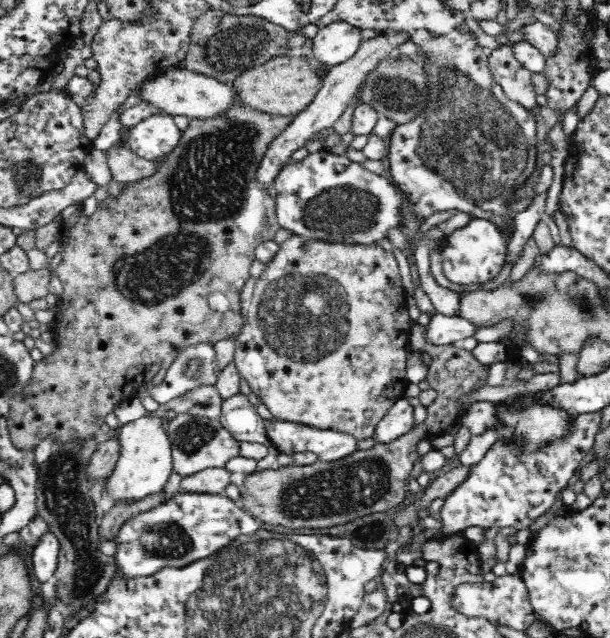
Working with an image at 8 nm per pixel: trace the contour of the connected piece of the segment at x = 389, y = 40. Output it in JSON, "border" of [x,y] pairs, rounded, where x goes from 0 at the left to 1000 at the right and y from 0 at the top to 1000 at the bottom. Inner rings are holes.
{"border":[[[638,47],[618,52],[618,58],[592,66],[585,82],[570,96],[543,105],[538,118],[533,119],[528,139],[520,146],[515,158],[482,183],[482,190],[472,197],[472,202],[467,202],[448,223],[441,224],[441,234],[434,237],[434,246],[428,249],[428,259],[421,263],[425,284],[430,288],[448,287],[451,277],[461,271],[461,265],[477,252],[477,246],[487,234],[500,230],[503,223],[508,223],[525,207],[546,201],[564,172],[572,168],[572,158],[579,155],[592,127],[598,125],[603,116],[611,113],[631,92],[648,89],[648,82],[643,78],[651,77],[654,71],[664,71],[667,64],[674,66],[670,50]]]}

